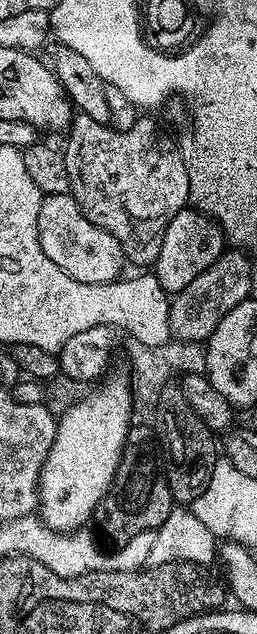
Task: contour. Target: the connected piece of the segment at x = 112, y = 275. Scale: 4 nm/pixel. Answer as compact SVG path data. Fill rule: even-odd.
M70 192L43 197L37 230L41 250L45 250L46 256L52 262L57 262L57 266L61 266L61 270L65 270L69 278L77 278L77 282L90 284L112 284L124 275L125 257L117 238L113 238L109 230L93 226L93 222L85 218L81 206L77 206Z

